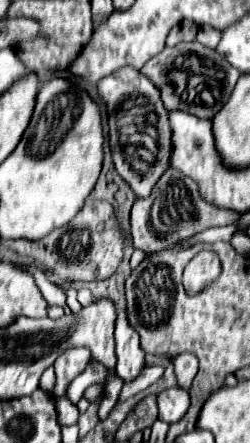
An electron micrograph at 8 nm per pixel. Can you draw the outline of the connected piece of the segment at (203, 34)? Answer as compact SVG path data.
M201 27L197 33L197 41L207 47L215 47L219 43L219 39L221 39L221 33L213 27Z

